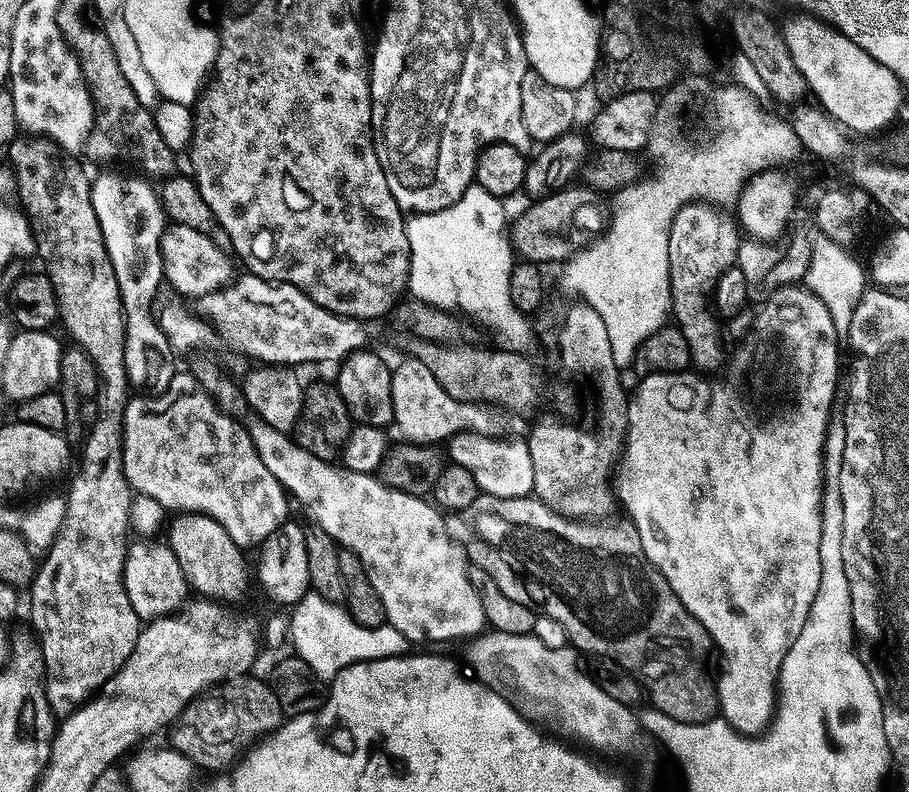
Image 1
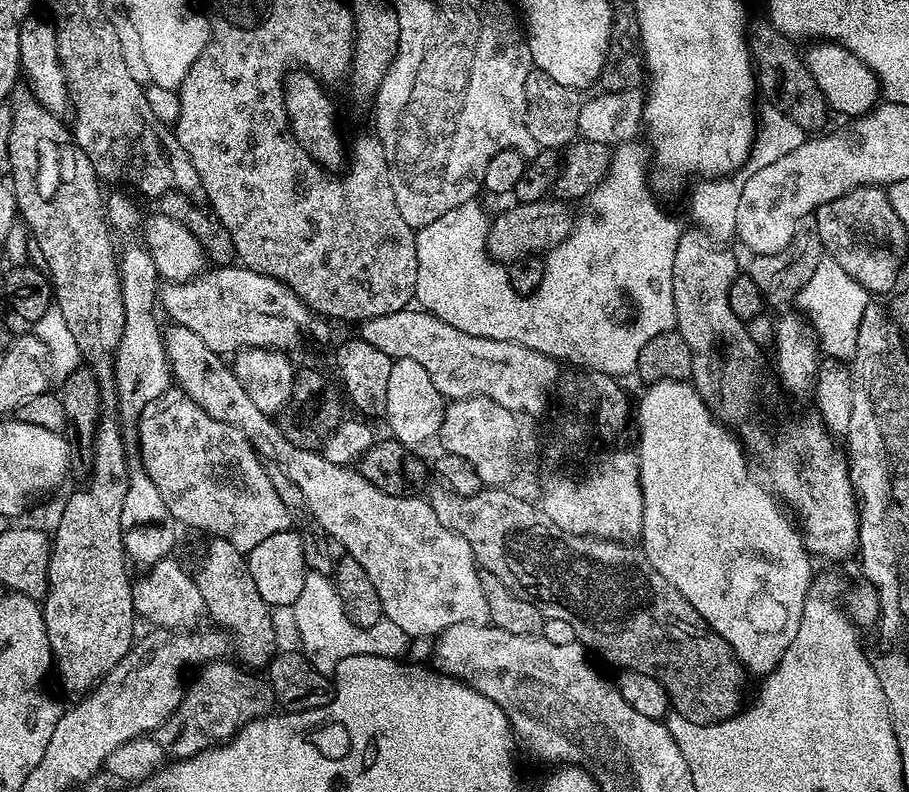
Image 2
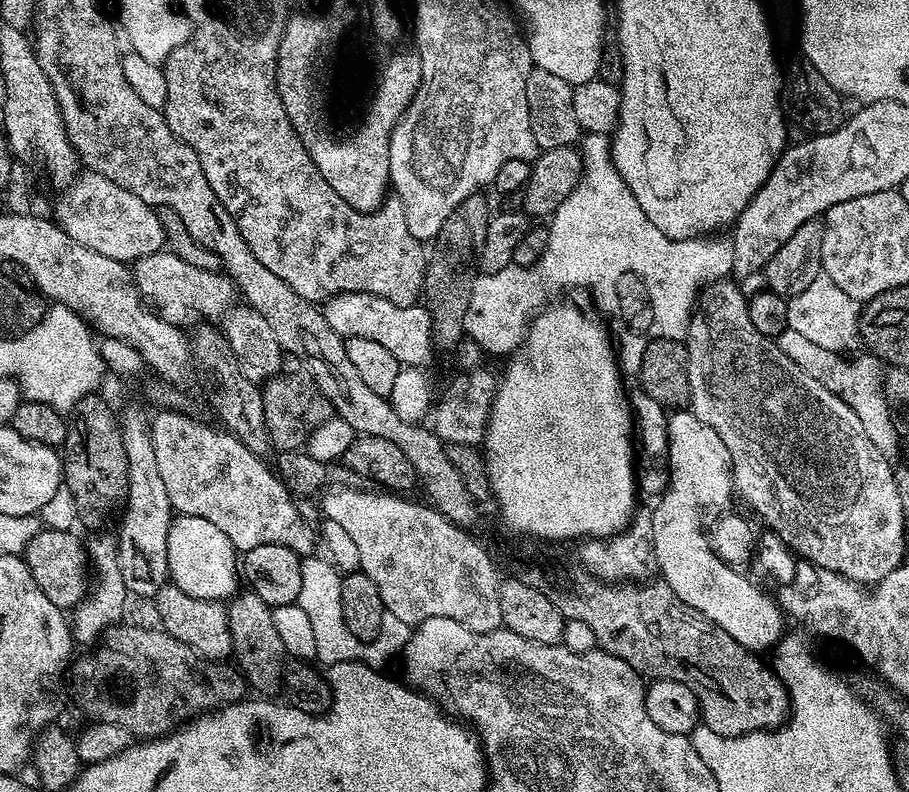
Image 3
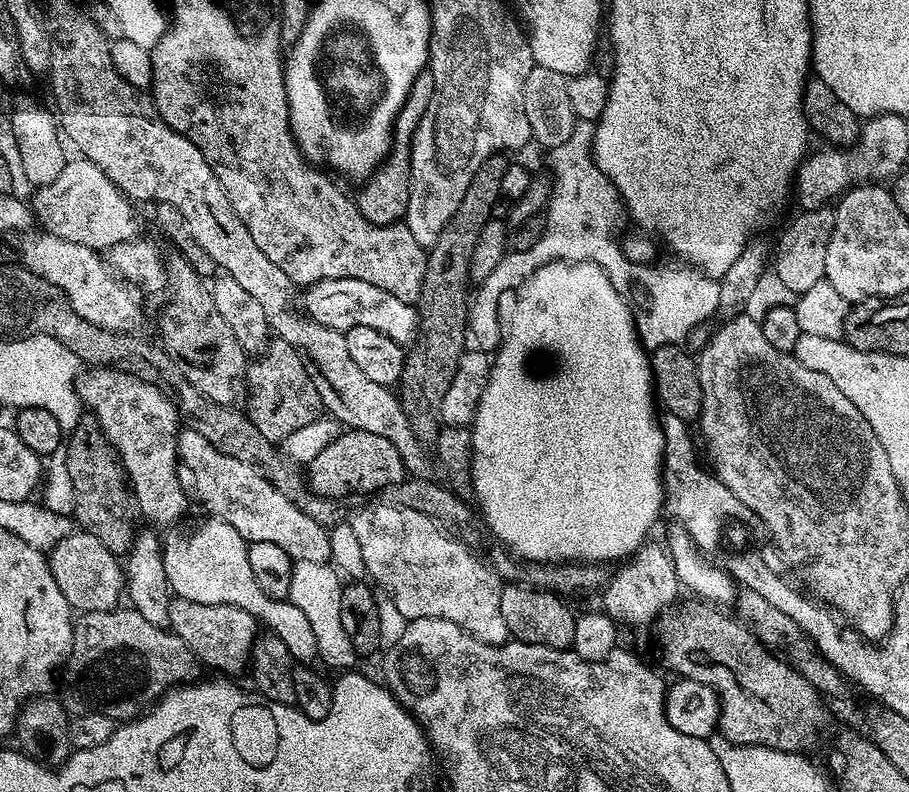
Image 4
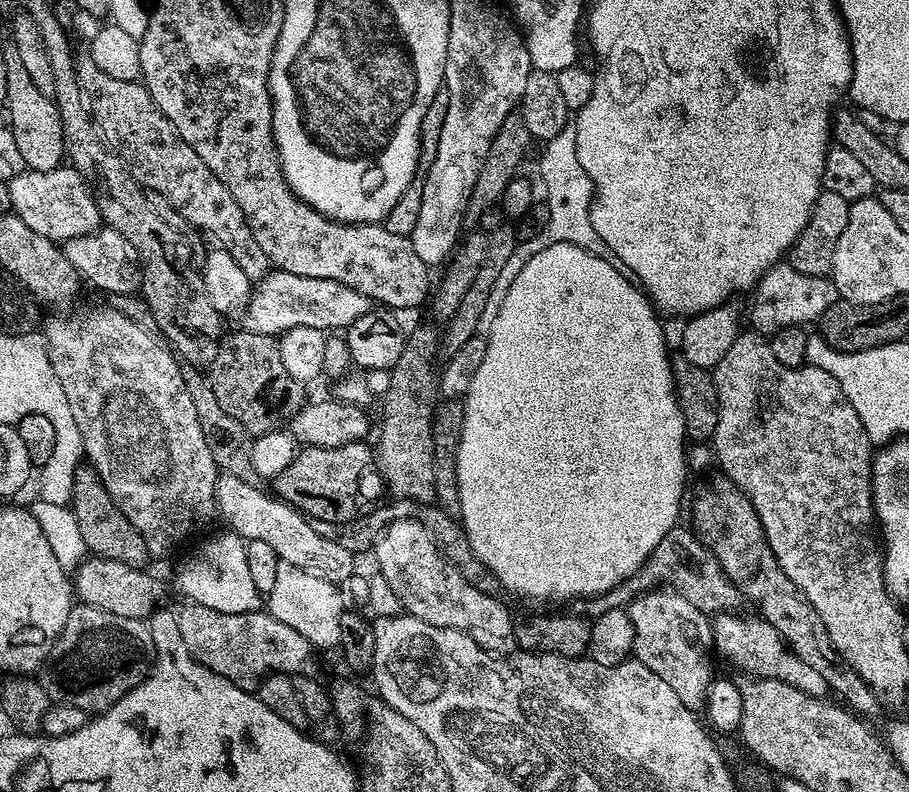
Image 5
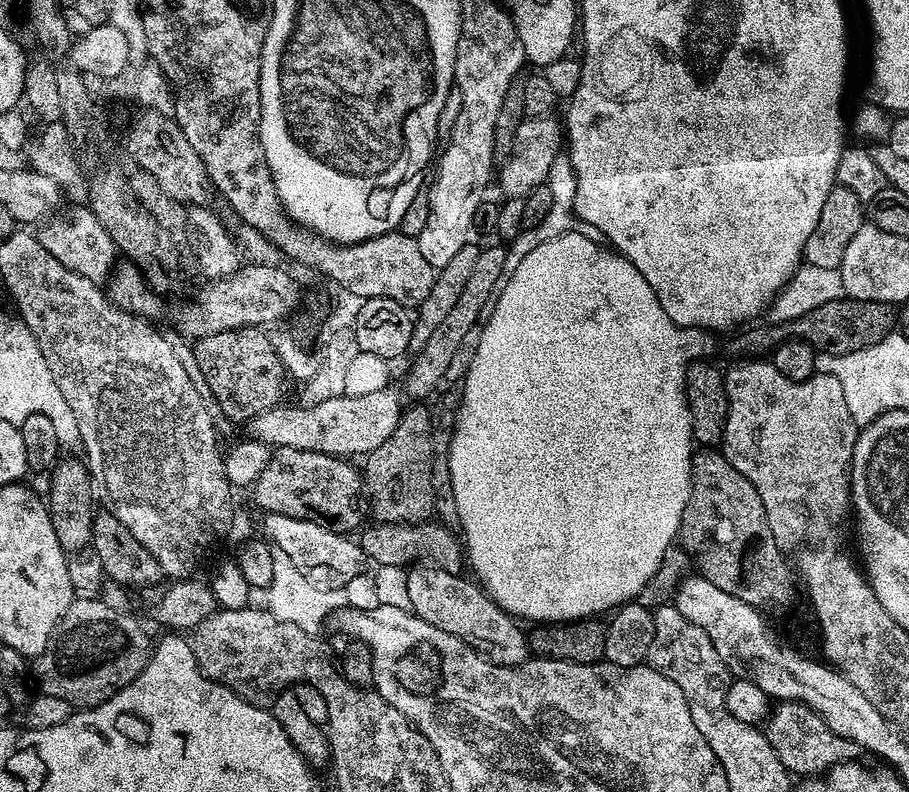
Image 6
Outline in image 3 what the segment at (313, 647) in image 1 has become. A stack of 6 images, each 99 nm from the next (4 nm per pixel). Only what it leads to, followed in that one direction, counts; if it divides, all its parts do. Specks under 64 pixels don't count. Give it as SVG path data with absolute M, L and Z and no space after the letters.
M313 554L301 559L302 590L296 599L296 603L302 610L306 610L307 617L311 621L311 628L314 629L317 647L315 659L321 665L328 664L328 666L351 660L359 660L362 664L384 666L380 664L386 663L391 656L399 657L403 653L404 647L408 645L408 639L412 636L413 629L406 622L402 622L402 618L394 618L394 614L385 612L382 618L382 630L378 634L378 638L373 640L354 638L354 634L350 634L350 626L346 626L346 622L342 618L341 573L330 559L321 556Z

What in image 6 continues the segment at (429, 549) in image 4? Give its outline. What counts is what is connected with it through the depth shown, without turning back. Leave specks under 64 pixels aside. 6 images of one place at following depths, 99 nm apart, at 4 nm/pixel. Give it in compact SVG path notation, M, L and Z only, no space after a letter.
M416 566L407 575L410 602L412 603L411 611L418 618L430 622L430 626L438 626L438 630L446 630L446 634L454 634L454 638L466 642L494 664L515 668L516 665L523 664L525 660L529 659L530 649L525 629L520 629L521 625L500 609L479 583L473 582L471 579L469 579L470 581L464 580L463 575L448 574L443 568L435 566Z

